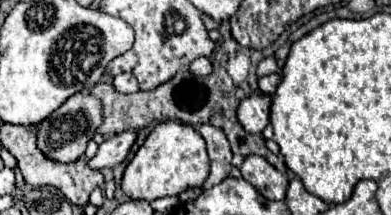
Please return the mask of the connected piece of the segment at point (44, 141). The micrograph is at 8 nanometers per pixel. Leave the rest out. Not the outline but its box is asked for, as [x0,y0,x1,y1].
[38,92,104,162]

